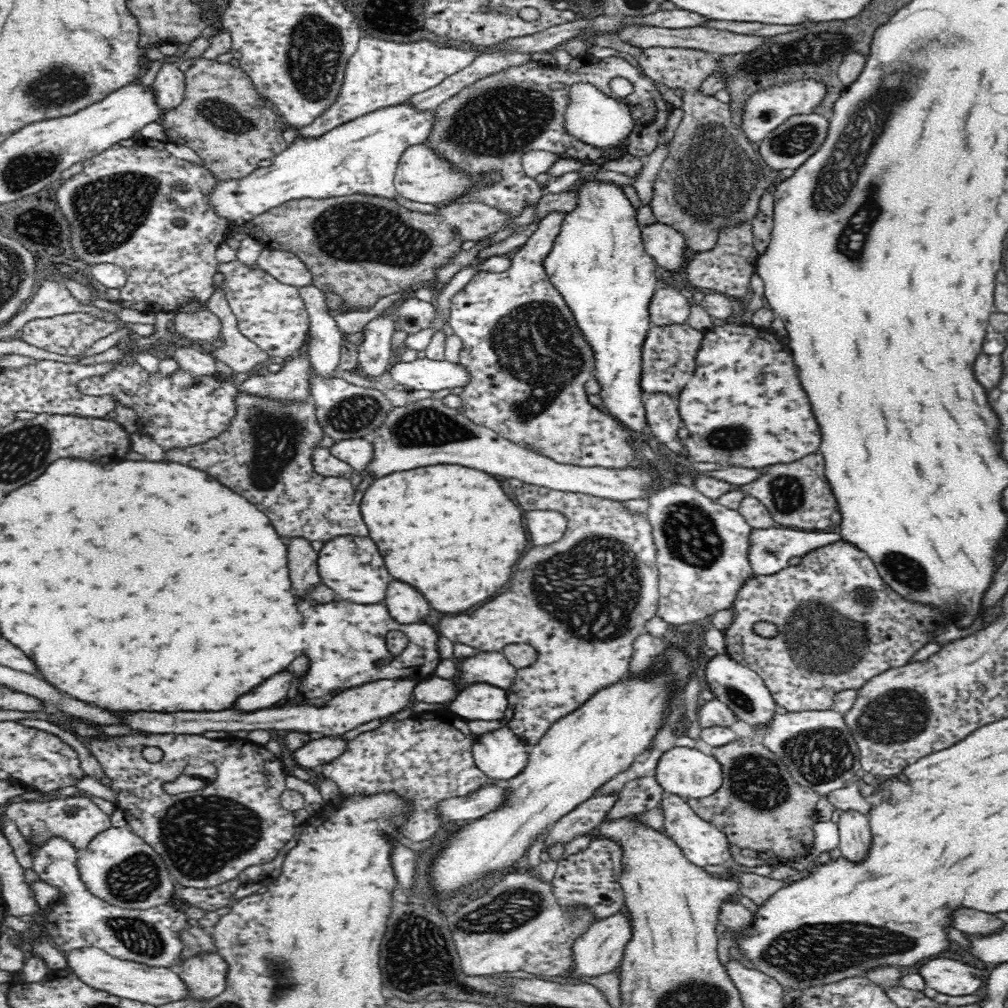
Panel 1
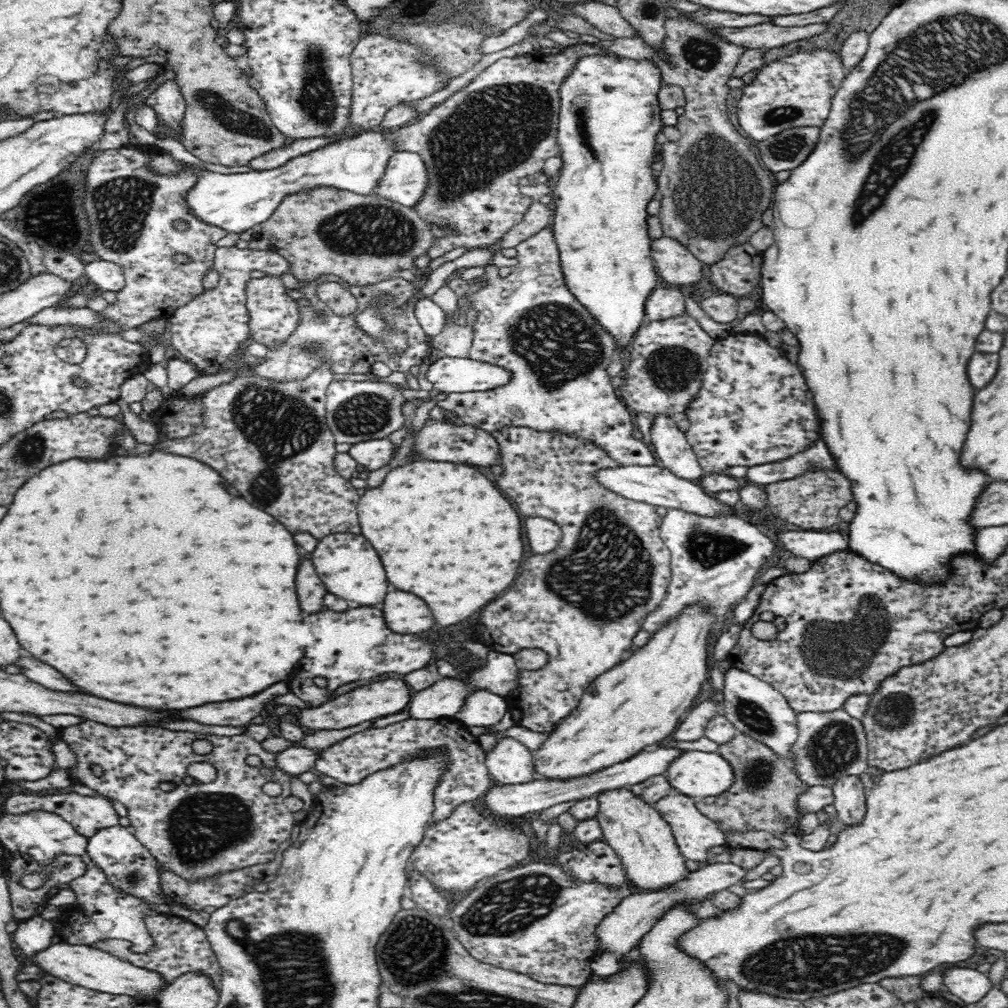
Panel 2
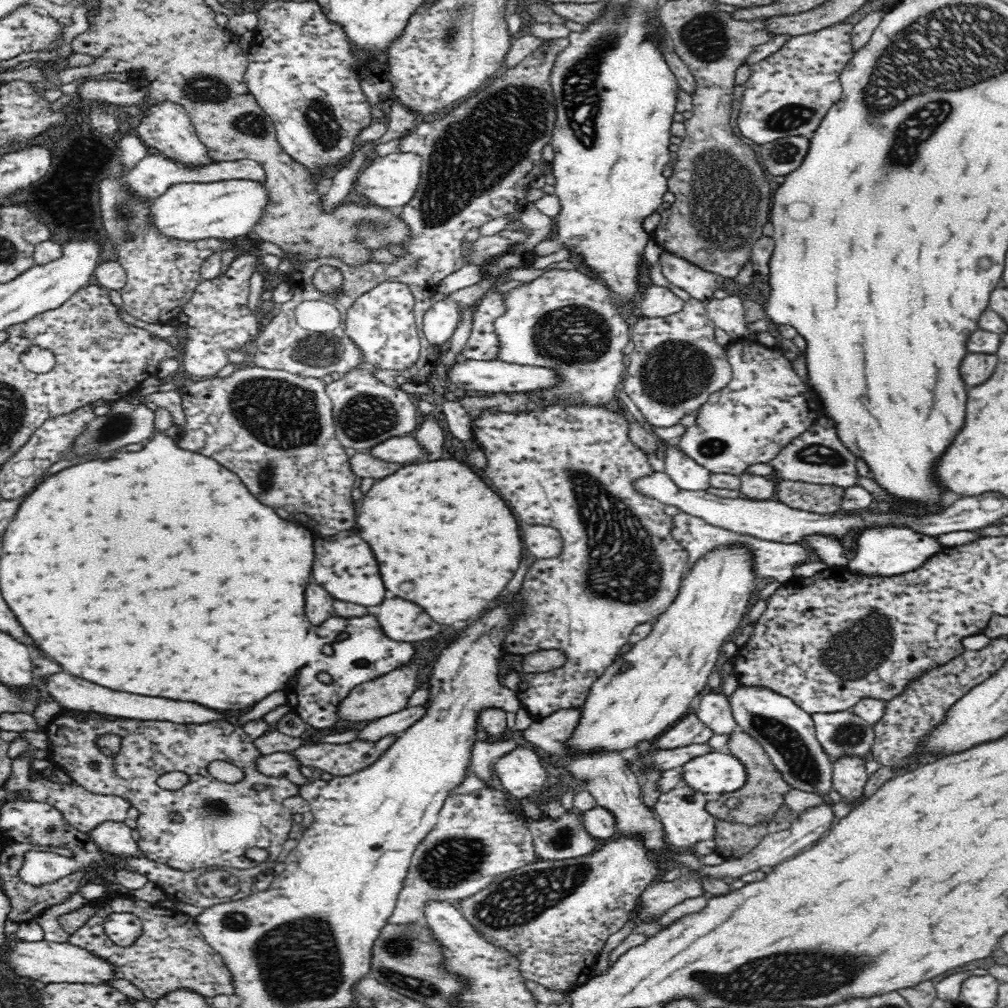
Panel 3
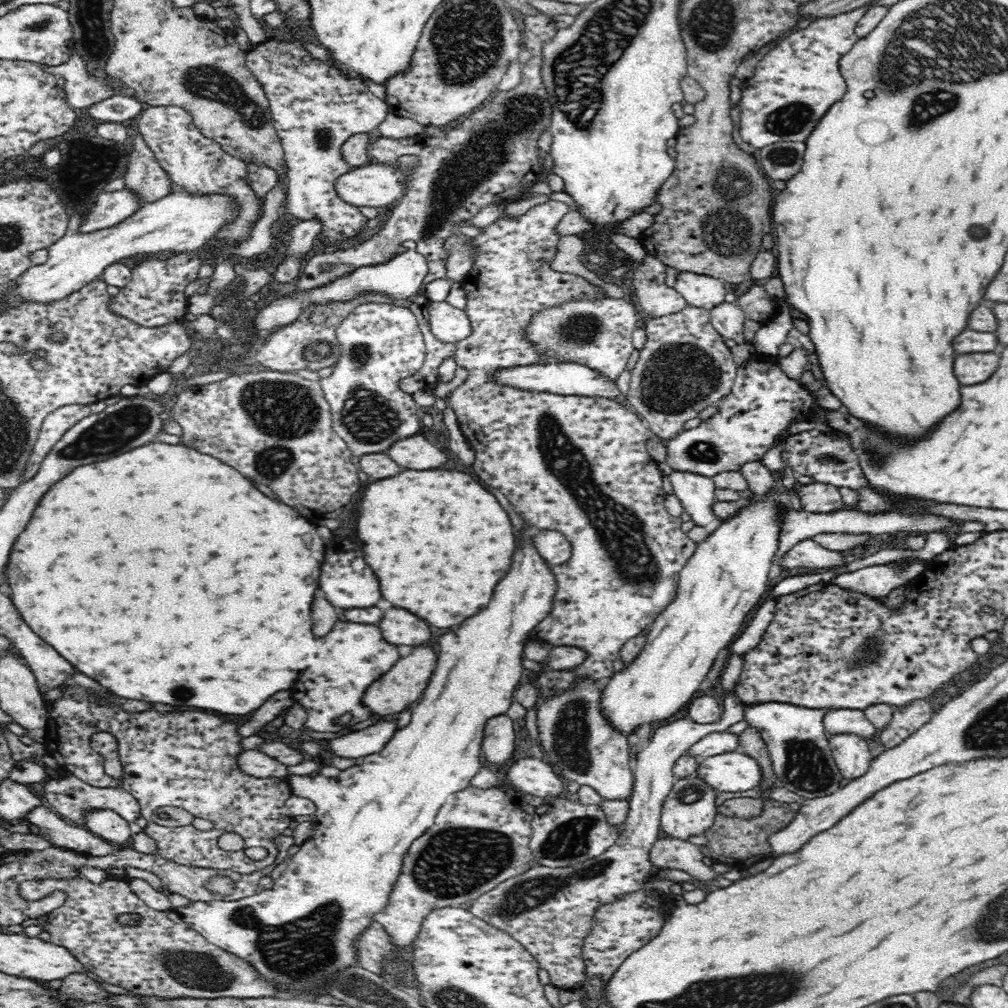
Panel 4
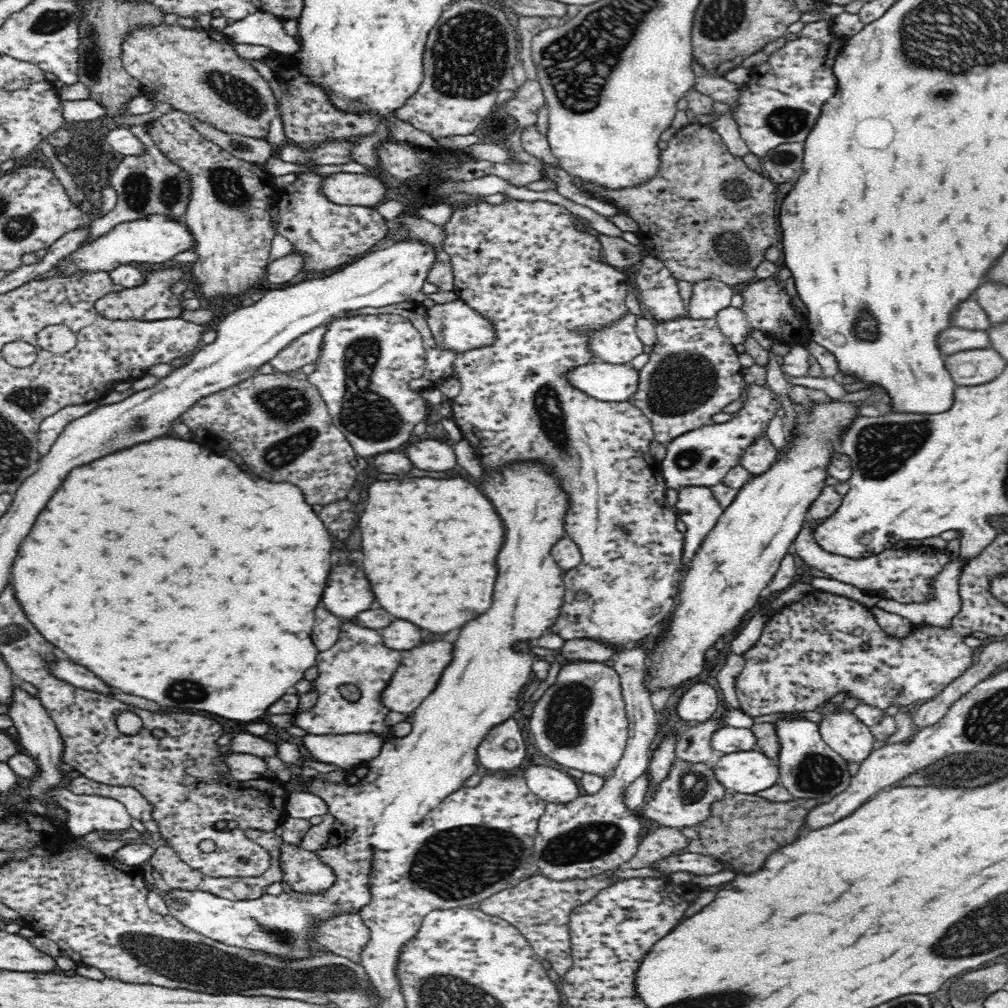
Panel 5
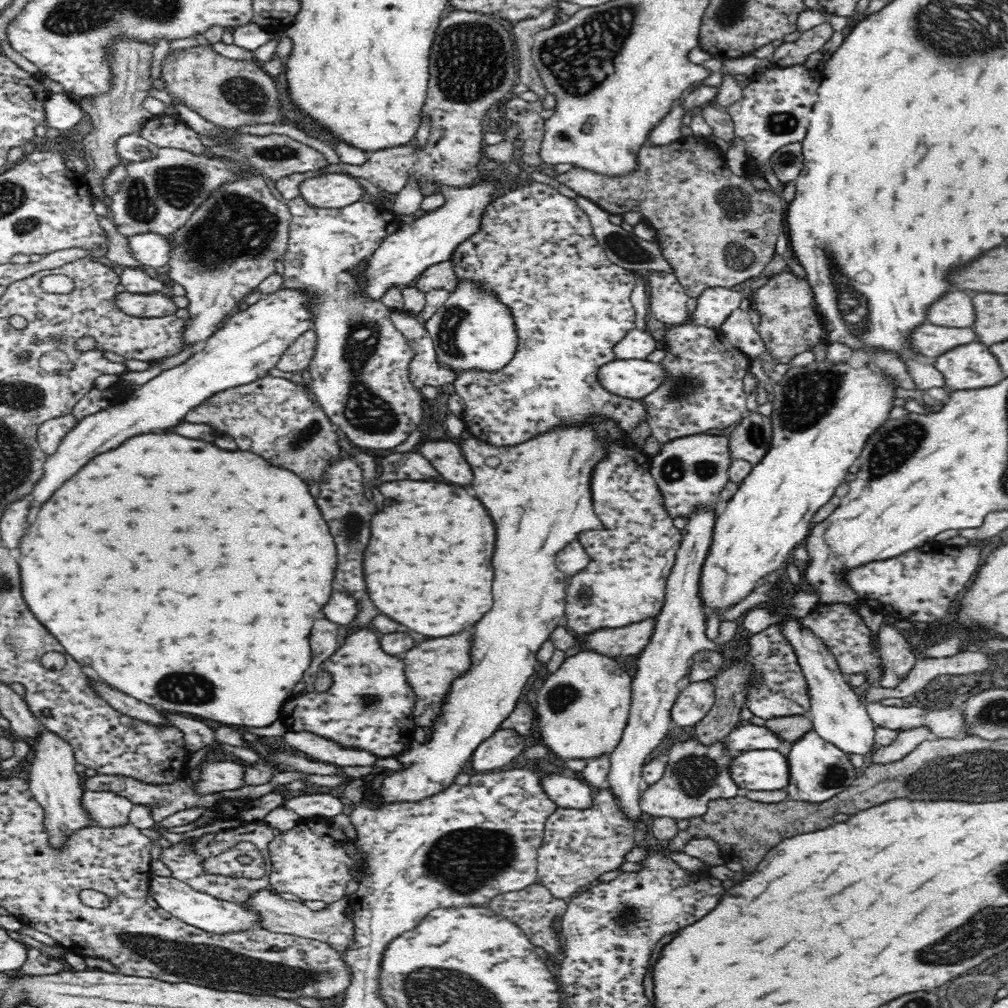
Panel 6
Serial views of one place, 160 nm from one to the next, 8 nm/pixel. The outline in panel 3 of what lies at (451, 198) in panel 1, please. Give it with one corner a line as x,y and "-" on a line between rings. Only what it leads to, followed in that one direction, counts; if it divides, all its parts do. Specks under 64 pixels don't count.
392,153
383,157
375,158
370,166
363,168
355,181
354,190
359,198
367,201
372,205
380,206
381,208
401,209
414,198
421,179
421,162
422,159
418,153

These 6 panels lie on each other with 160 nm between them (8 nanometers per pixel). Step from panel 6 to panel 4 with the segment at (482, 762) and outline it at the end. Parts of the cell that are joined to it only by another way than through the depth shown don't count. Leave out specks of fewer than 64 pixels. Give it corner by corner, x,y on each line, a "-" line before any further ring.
506,713
494,716
486,722
481,750
486,752
486,760
492,764
506,764
514,750
514,728

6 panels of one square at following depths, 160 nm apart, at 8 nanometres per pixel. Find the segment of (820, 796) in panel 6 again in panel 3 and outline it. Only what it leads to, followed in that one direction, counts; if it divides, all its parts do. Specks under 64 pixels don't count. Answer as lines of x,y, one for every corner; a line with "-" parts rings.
738,683
729,701
738,730
752,735
765,748
771,762
782,773
787,784
798,790
806,790
806,793
824,795
826,802
829,802
833,766
822,745
818,743
810,713
802,710
791,698
764,686
745,686

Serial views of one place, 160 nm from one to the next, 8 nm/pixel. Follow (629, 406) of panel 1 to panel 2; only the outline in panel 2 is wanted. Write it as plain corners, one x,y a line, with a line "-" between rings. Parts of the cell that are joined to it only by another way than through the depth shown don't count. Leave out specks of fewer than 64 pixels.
588,56
578,60
575,69
571,71
570,76
566,78
559,86
559,97
561,99
559,112
559,125
557,130
557,141
559,149
561,149
560,159
563,161
562,174
559,174
558,182
552,187
551,195
554,195
556,202
555,215
552,225
553,235
559,248
560,266
562,266
562,275
564,275
566,286
569,287
570,293
574,294
574,298
582,302
586,309
616,341
616,354
625,358
627,362
628,352
630,350
630,342
633,341
634,334
637,333
639,326
645,324
645,304
650,293
658,286
658,273
650,254
651,238
647,229
646,216
649,216
646,210
646,204
650,202
652,196
658,192
657,178
654,175
655,168
650,164
654,162
654,149
656,142
656,134
663,129
660,120
661,110
658,106
656,94
661,87
661,70
650,61
635,61
630,58
622,58
622,60
614,60
614,58
606,58
606,56

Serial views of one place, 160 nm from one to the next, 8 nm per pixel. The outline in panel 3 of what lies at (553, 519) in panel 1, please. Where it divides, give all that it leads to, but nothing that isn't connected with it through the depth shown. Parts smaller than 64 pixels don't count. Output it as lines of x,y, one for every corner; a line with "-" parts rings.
545,525
528,526
524,530
524,544
538,559
559,556
564,546
559,532

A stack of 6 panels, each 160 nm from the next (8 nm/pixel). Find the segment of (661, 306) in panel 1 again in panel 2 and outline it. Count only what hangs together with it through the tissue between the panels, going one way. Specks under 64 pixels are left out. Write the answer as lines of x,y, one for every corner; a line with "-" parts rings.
655,288
645,304
646,323
676,318
684,313
685,297
680,290
674,288

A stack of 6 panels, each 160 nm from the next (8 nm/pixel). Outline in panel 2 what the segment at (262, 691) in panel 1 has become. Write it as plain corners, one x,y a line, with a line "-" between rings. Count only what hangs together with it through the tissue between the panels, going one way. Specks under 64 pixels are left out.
278,682
278,686
270,686
266,694
258,694
258,698
240,698
238,702
212,702
188,710
180,710
182,718
202,722
202,724
214,724
216,726
242,726
246,732
250,720
258,716
264,706
274,698
288,694
288,686
284,682

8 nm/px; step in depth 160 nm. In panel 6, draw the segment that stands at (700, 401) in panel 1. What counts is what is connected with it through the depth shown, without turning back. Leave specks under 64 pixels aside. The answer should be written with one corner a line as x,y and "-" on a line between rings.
696,433
661,444
659,454
650,458
651,477
661,496
662,506
672,519
688,520
702,508
718,515
717,508
723,507
720,494
729,481
728,469
732,459
727,442
726,436

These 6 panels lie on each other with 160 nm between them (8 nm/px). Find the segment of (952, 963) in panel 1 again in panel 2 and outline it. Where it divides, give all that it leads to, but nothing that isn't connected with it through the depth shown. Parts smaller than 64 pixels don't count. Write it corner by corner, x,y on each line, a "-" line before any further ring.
951,965
938,971
942,975
943,990
949,990
965,1004
979,1002
993,987
988,974
978,971
977,968

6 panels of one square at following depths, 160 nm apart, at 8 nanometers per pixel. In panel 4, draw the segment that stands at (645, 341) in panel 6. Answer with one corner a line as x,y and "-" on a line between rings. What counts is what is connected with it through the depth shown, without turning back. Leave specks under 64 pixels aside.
606,294
602,300
564,300
562,304
542,308
522,330
522,339
534,347
538,357
546,359
542,364
576,363
588,366
615,384
634,350
632,332
636,326
638,318
632,304
624,298

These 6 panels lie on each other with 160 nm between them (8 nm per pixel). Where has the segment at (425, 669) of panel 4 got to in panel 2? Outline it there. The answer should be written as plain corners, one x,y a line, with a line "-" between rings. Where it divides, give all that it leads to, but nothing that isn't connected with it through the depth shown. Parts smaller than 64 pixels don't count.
390,680
376,681
368,683
368,686
360,686
360,688
354,688
352,692
344,694
344,696
338,696
336,700
329,700
326,702
326,706
308,707
299,709
296,715
296,721
298,725
306,726
306,728
319,730
340,730
357,724
362,724
368,720
374,720
375,718
382,718
382,716
388,716
390,712
396,714
400,710
405,710
410,702
410,691
406,686
404,680

